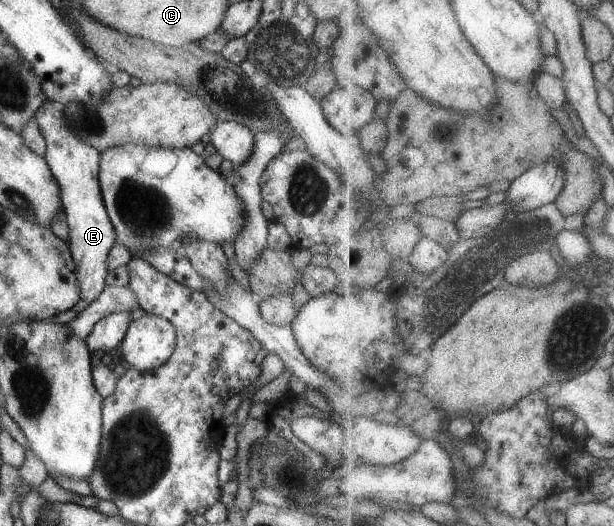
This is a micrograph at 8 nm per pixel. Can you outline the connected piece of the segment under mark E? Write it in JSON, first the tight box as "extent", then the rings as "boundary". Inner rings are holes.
{"extent":[33,100,117,302],"boundary":[[[46,100],[37,109],[33,118],[41,127],[46,140],[43,156],[60,188],[62,212],[68,224],[68,245],[75,261],[81,299],[93,302],[107,284],[109,251],[117,244],[116,232],[105,208],[100,182],[100,152],[83,144],[66,124],[64,106]]]}

